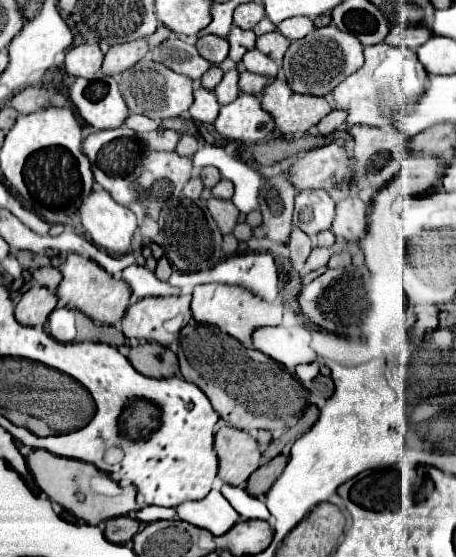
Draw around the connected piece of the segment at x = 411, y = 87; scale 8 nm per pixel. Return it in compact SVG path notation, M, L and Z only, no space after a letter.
M374 44L364 48L366 62L360 70L350 74L334 92L330 104L334 108L348 110L348 124L366 124L366 126L388 126L390 124L390 106L398 102L410 102L414 96L420 96L426 90L428 74L418 62L416 52L390 44Z

